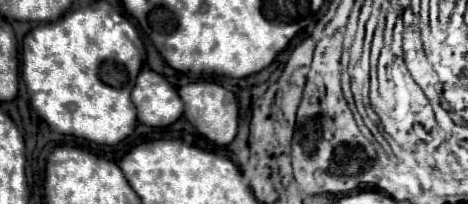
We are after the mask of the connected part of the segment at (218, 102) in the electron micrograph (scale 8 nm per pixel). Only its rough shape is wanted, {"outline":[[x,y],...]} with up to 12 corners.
{"outline":[[186,84],[184,118],[226,146],[238,130],[238,102],[220,84]]}

